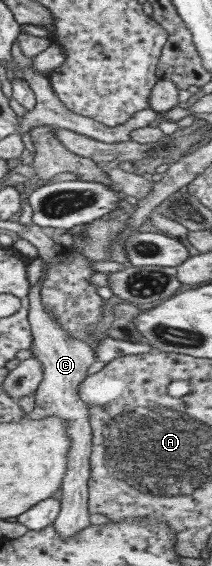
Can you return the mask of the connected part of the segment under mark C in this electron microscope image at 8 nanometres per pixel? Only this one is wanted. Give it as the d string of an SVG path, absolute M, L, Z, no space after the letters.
M42 262L43 273L39 280L29 286L28 319L33 338L31 353L39 361L43 369L43 378L35 391L35 407L27 414L30 419L44 419L48 416L62 418L67 423L67 432L71 439L71 446L67 455L67 472L62 482L60 495L60 511L53 523L58 536L70 538L90 525L88 511L90 464L89 457L93 451L95 440L89 421L89 411L85 401L79 396L78 390L81 381L86 377L86 371L96 361L95 353L88 343L80 339L72 339L68 330L64 329L55 318L54 312L49 312L42 303L41 289L45 281L45 273L49 264Z

